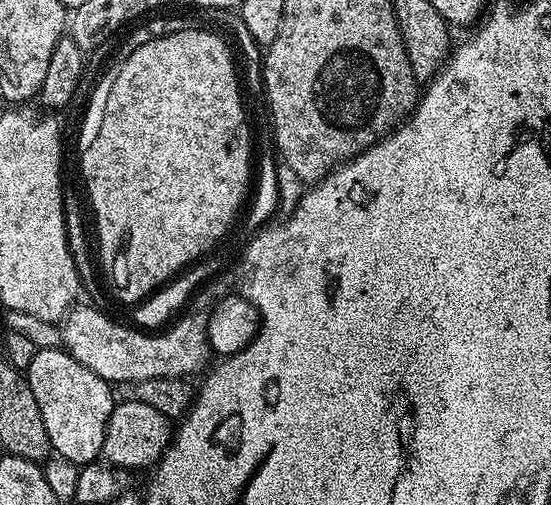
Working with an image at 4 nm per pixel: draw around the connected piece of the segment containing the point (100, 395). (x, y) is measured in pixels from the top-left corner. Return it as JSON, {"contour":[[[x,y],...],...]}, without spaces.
{"contour":[[[63,347],[36,351],[25,370],[25,376],[33,391],[33,399],[37,399],[37,407],[41,407],[41,419],[45,419],[45,431],[49,431],[52,450],[58,456],[69,459],[69,463],[80,467],[98,462],[105,443],[105,427],[117,404],[116,398],[111,398],[112,386],[93,375],[89,367],[82,365]]]}

